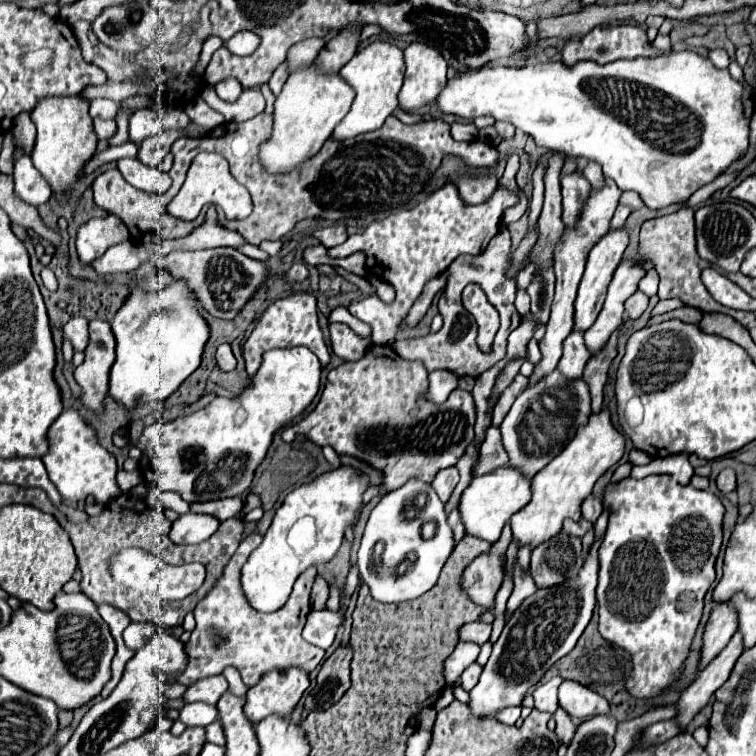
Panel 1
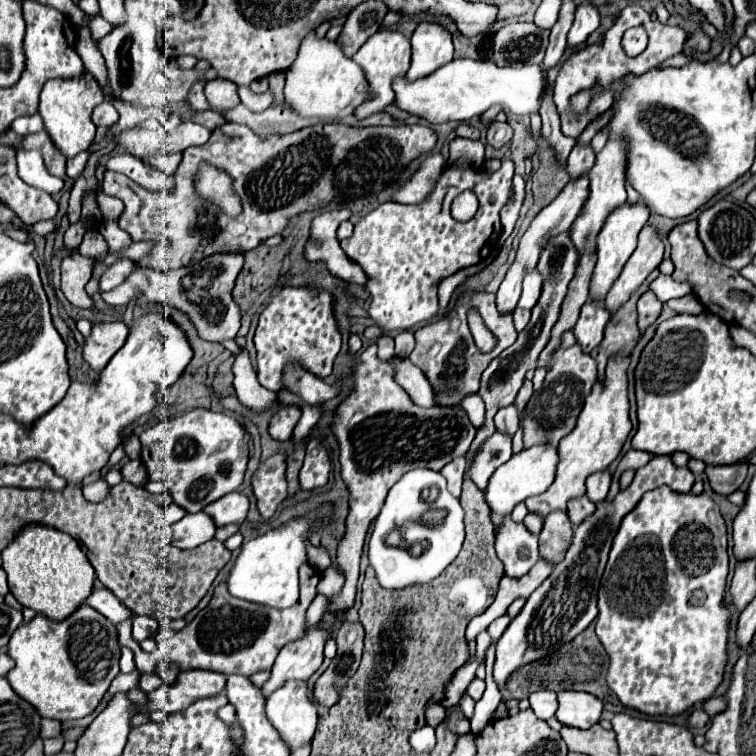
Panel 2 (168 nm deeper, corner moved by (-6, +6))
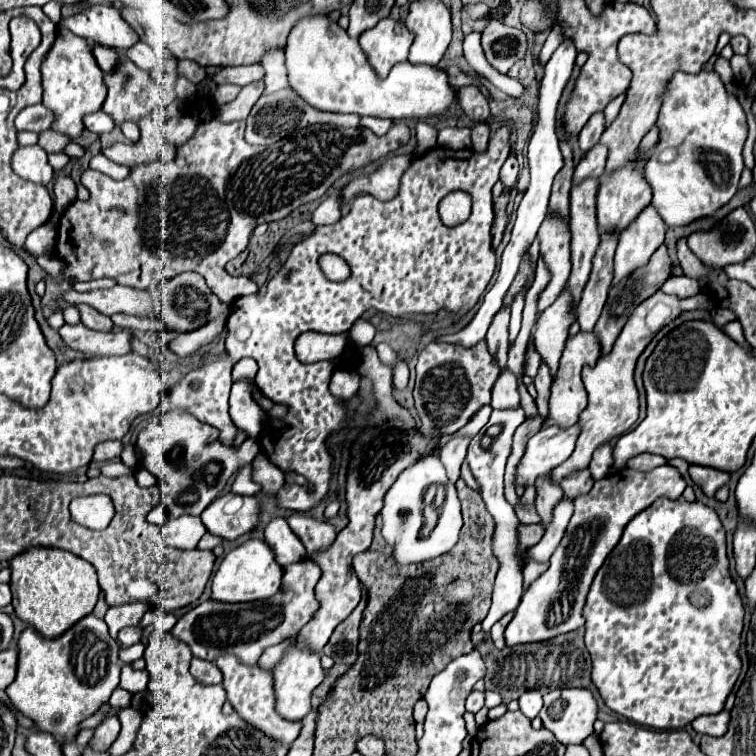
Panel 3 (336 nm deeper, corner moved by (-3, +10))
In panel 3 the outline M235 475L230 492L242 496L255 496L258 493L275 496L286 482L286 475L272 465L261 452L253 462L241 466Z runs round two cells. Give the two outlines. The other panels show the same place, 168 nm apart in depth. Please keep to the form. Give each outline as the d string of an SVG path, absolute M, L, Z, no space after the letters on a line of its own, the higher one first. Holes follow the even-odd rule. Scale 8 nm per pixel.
M261 452L251 462L251 465L253 466L253 479L262 486L263 494L275 496L275 493L286 482L286 475L272 465Z
M251 463L241 466L236 472L236 479L230 487L230 492L242 496L255 496L258 493L263 494L262 486L253 479L253 466Z

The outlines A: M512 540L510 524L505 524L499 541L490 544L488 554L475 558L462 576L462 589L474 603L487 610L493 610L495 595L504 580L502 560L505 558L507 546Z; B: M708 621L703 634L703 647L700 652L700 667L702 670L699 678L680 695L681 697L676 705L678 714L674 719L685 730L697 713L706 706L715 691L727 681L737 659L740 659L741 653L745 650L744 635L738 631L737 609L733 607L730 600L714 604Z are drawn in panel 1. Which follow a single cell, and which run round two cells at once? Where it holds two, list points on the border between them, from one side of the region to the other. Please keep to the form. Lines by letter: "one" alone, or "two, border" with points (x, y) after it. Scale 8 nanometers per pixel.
A: one
B: two, border (737, 629), (723, 648), (701, 668)

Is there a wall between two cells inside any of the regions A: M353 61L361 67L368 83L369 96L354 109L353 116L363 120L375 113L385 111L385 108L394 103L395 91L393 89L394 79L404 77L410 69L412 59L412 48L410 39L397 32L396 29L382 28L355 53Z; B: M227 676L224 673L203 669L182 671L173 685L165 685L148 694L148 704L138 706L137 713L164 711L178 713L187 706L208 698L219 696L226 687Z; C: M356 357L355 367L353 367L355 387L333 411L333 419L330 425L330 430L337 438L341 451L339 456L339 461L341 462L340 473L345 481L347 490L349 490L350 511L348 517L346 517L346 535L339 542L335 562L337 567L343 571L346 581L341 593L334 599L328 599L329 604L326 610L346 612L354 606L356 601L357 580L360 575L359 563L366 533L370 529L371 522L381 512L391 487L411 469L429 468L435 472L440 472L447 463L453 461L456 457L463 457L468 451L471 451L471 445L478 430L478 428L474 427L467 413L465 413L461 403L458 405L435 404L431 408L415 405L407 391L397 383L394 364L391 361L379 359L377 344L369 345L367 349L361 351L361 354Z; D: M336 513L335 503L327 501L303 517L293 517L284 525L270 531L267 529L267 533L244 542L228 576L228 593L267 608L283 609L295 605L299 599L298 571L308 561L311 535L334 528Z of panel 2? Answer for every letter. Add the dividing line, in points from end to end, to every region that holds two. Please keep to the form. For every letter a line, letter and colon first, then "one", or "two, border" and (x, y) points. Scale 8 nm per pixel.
A: one
B: one
C: one
D: one

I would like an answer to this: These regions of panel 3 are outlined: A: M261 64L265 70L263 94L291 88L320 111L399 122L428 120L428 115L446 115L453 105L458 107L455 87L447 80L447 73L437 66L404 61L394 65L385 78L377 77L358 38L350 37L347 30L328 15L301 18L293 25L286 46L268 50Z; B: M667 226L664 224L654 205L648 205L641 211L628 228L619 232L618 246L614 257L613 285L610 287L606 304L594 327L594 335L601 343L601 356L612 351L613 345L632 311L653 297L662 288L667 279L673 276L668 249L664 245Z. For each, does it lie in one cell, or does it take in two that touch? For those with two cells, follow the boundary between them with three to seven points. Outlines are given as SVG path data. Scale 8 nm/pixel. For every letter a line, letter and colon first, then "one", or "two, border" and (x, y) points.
A: two, border (283, 49), (286, 68), (289, 87)
B: two, border (663, 244), (649, 257), (645, 264), (613, 284)

